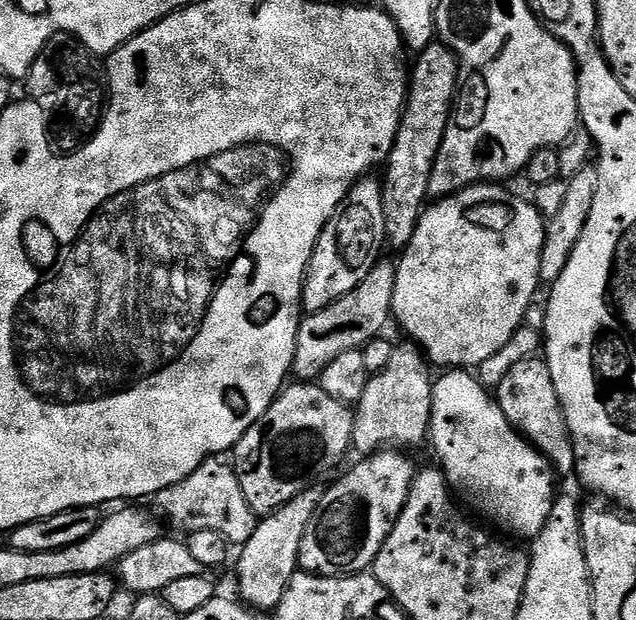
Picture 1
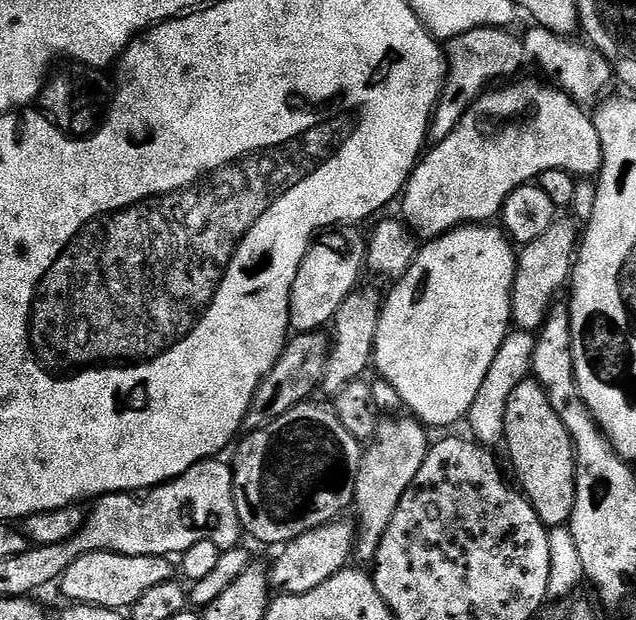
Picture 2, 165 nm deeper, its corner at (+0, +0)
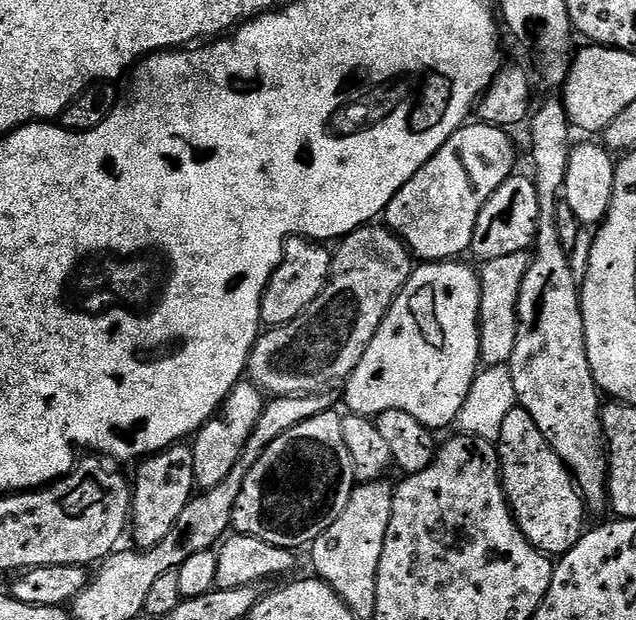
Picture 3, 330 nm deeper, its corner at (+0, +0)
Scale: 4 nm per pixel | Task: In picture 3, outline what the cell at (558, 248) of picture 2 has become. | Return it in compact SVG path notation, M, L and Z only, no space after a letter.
M519 252L486 260L479 265L481 365L493 368L507 364L514 354L514 342L518 342L518 294L522 290L522 278L526 278L526 270L530 270L531 261L528 252Z

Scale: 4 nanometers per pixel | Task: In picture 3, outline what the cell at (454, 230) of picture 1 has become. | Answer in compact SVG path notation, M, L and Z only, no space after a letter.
M459 259L438 260L435 262L424 262L419 266L413 267L412 277L406 282L406 286L396 296L396 301L390 306L390 310L386 314L386 318L378 326L378 330L374 334L374 338L370 342L370 346L366 346L366 354L362 354L362 362L358 362L358 366L353 370L351 376L348 377L343 385L344 398L342 400L348 403L346 406L348 412L353 412L359 416L371 416L373 418L381 416L386 410L406 410L406 414L414 414L414 418L418 418L418 422L422 422L422 426L439 430L449 424L455 425L458 414L462 410L462 402L466 402L466 398L470 394L470 386L474 382L478 369L481 367L480 362L480 277L475 267L471 268L468 264L460 264Z

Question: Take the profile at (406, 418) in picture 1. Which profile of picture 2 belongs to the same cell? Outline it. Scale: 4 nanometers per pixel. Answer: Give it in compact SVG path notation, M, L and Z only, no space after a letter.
M415 418L400 419L381 419L375 441L363 449L360 457L354 501L355 523L358 525L354 556L357 561L361 560L361 565L371 565L375 561L382 534L386 534L386 526L390 526L390 518L394 518L394 510L398 510L402 494L406 494L418 470L422 470L422 462L426 462L430 447L429 429Z

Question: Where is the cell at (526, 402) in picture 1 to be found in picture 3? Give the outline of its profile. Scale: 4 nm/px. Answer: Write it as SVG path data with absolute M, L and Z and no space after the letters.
M519 406L510 410L510 414L506 414L506 422L502 422L498 451L500 479L504 482L504 493L517 526L539 552L552 558L563 556L586 531L584 498L564 460L558 458L550 442L546 442L542 430L534 426L534 418Z

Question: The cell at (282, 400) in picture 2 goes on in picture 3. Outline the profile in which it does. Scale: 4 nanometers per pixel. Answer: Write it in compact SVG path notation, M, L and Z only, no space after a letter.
M241 379L240 383L230 390L223 406L216 415L211 416L191 441L194 454L194 478L197 489L207 490L218 486L218 482L226 479L226 474L234 467L234 462L242 458L242 450L246 450L246 442L250 442L250 434L254 434L254 426L258 426L258 418L262 418L262 410L266 403L265 393L252 383L251 379Z

